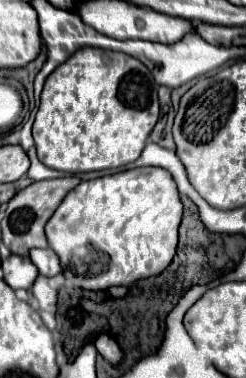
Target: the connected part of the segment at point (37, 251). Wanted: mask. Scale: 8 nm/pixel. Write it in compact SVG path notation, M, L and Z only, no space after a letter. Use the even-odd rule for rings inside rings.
M32 248L28 256L30 256L32 264L38 268L38 272L42 276L56 276L56 274L60 274L58 258L48 248Z

